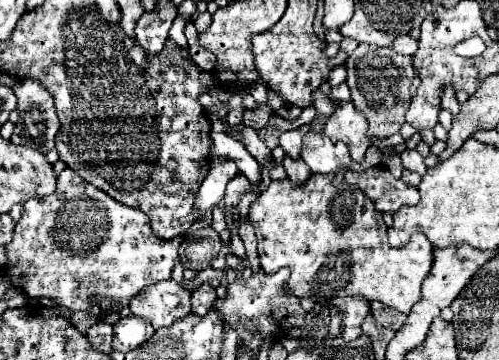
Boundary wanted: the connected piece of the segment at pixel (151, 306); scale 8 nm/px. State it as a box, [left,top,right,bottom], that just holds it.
[128,279,190,329]

